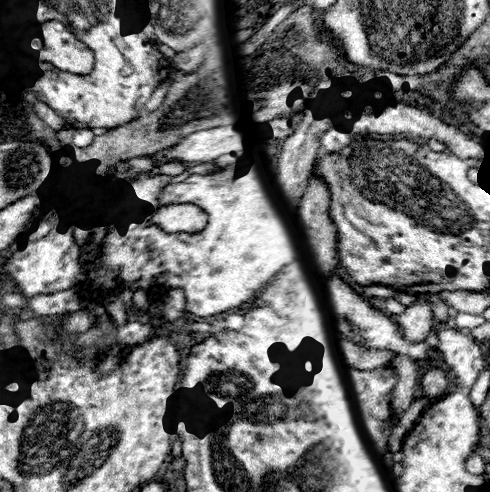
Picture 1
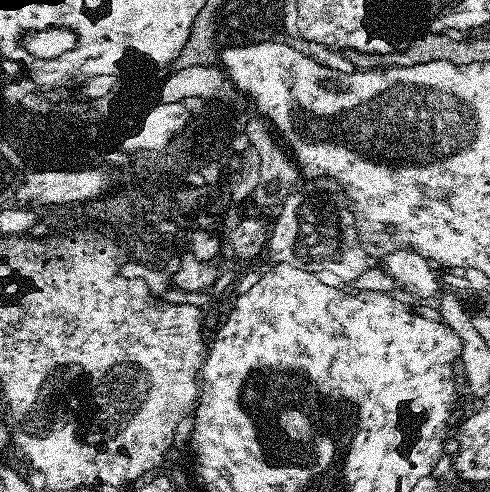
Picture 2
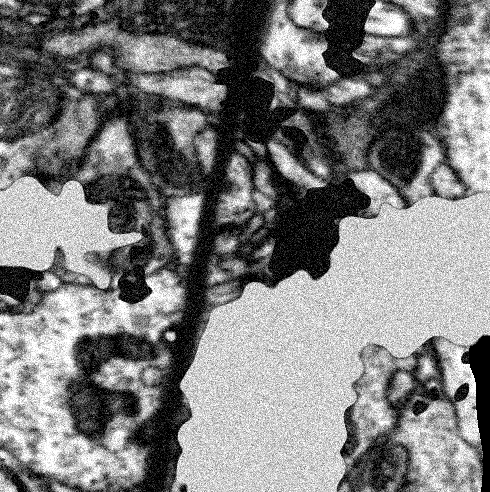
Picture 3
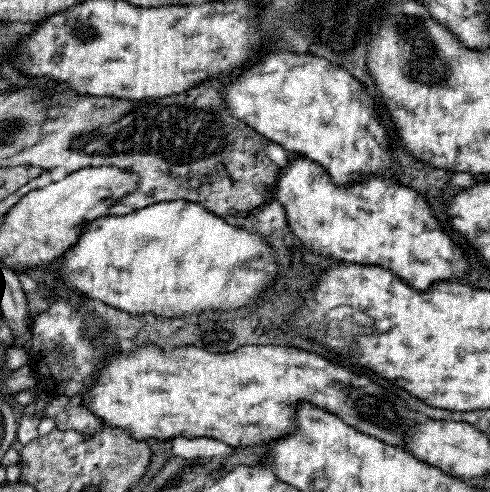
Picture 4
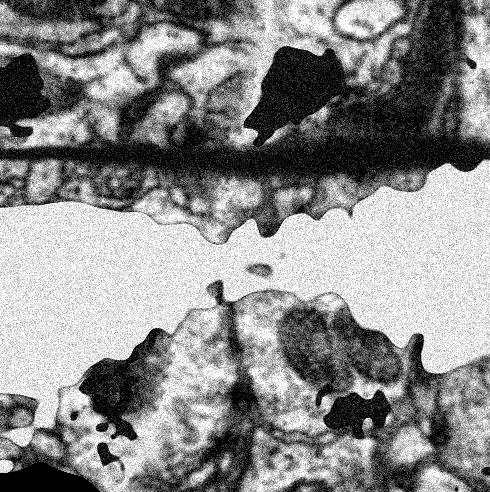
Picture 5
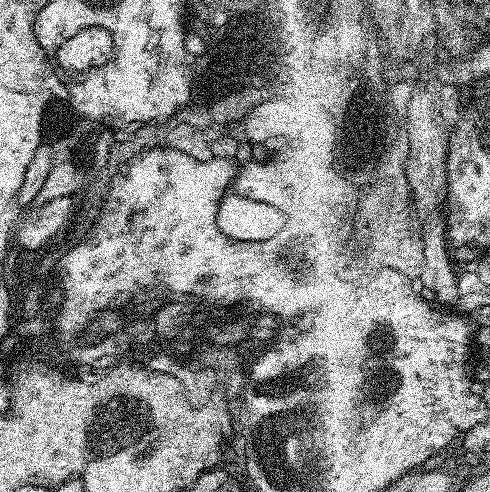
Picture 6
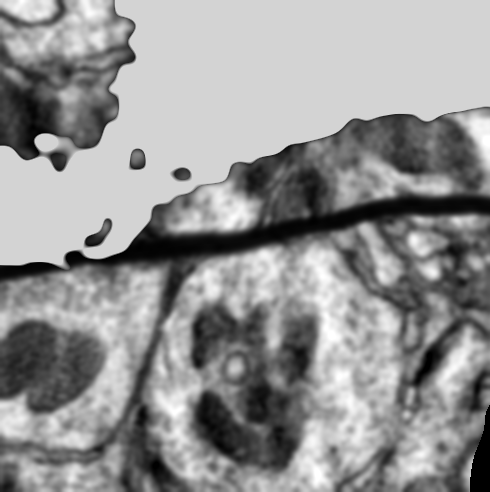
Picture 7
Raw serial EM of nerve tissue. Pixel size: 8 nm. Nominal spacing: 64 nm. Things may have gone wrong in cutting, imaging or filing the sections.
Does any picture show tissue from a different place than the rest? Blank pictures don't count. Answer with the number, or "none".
4

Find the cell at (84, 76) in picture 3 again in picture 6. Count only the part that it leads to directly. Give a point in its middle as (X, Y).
(450, 100)

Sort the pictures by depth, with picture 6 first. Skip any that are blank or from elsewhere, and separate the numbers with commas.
6, 1, 3, 7, 5, 2

